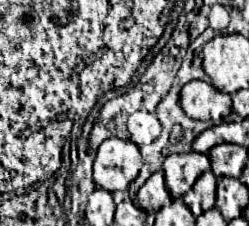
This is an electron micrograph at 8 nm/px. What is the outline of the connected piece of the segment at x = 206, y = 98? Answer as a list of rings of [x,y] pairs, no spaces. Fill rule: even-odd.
[[[191,81],[181,89],[181,107],[191,119],[219,123],[231,113],[231,97],[205,81]]]

